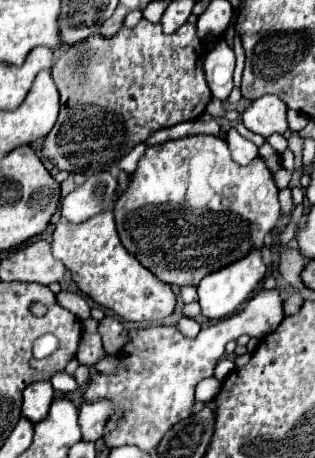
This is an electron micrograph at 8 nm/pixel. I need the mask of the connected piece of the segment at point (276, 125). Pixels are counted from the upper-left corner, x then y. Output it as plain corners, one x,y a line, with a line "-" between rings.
262,95
244,111
244,125
262,135
270,137
272,133
284,133
288,129
286,121
286,103
278,95

